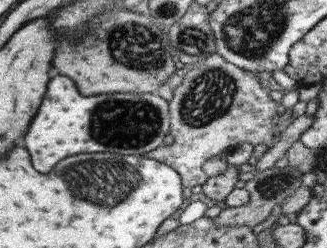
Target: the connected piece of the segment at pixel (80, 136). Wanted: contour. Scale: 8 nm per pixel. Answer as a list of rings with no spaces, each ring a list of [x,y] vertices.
[[[57,75],[49,81],[45,101],[23,141],[31,153],[33,167],[49,173],[57,161],[77,153],[109,151],[130,156],[148,153],[163,144],[167,133],[170,133],[169,106],[158,93],[101,93],[83,97],[69,77]]]

